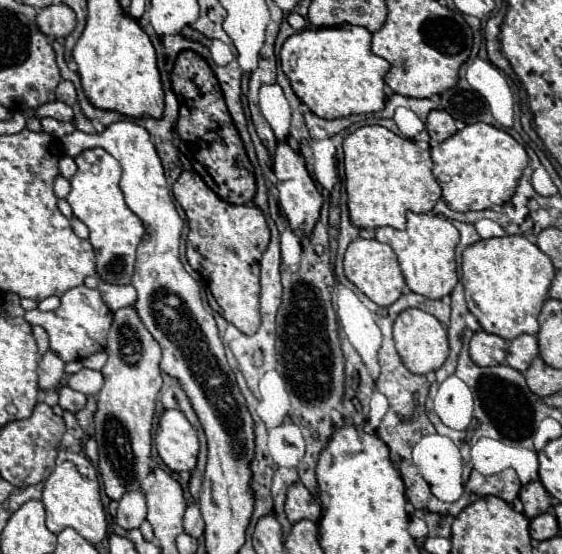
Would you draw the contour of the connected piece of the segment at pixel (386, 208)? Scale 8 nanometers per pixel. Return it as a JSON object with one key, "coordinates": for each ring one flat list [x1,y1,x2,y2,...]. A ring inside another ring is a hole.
{"coordinates":[[367,125,359,127,355,133,351,133,343,141,343,151,345,151,345,187,347,187,347,207,351,215,351,223,359,229,379,229,379,227,393,227,393,229,405,229,405,213,429,213,437,199,441,197,441,187,435,181,431,169,433,169,433,159,427,149,421,149,417,143,411,139,403,139,395,135,393,131,387,131,381,125]]}

